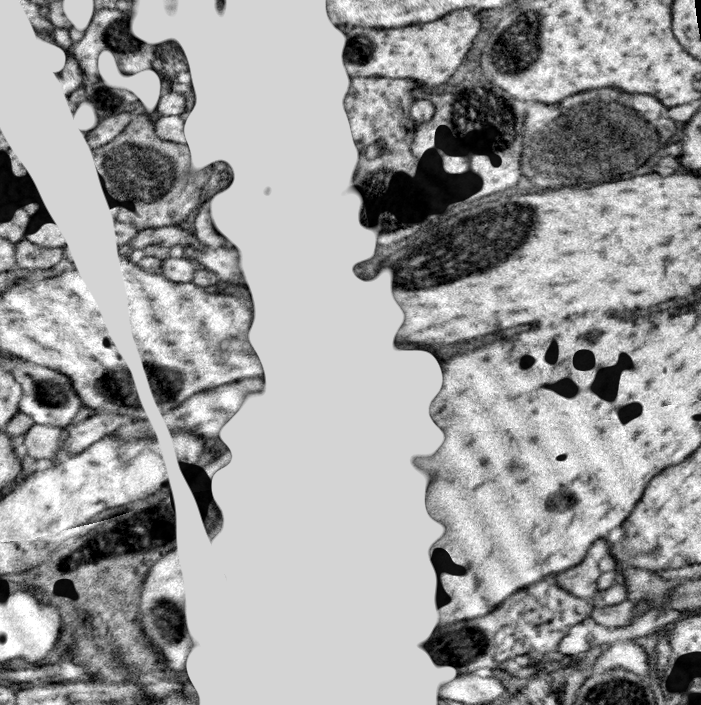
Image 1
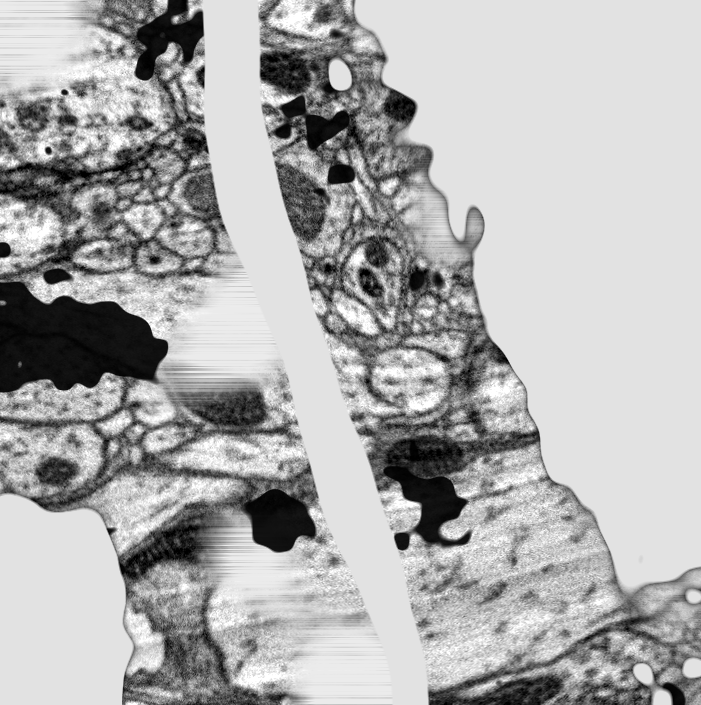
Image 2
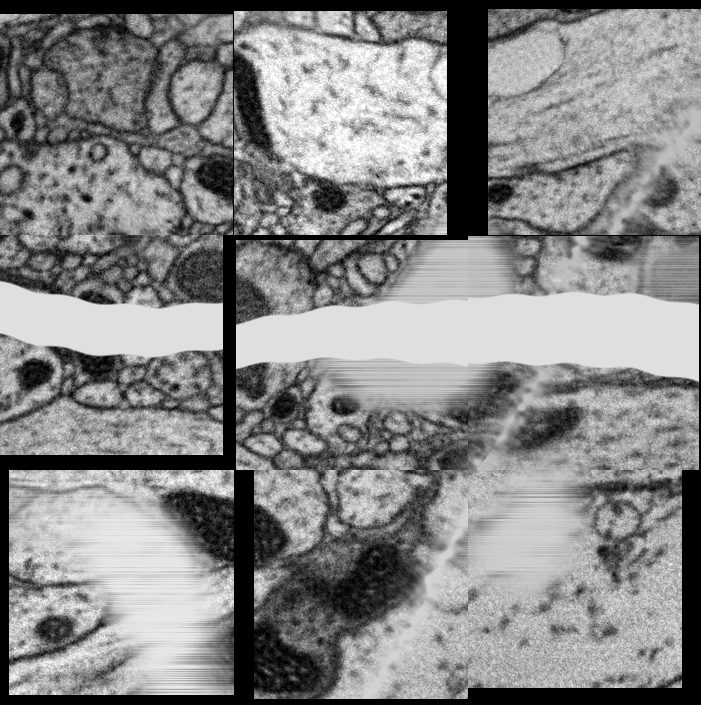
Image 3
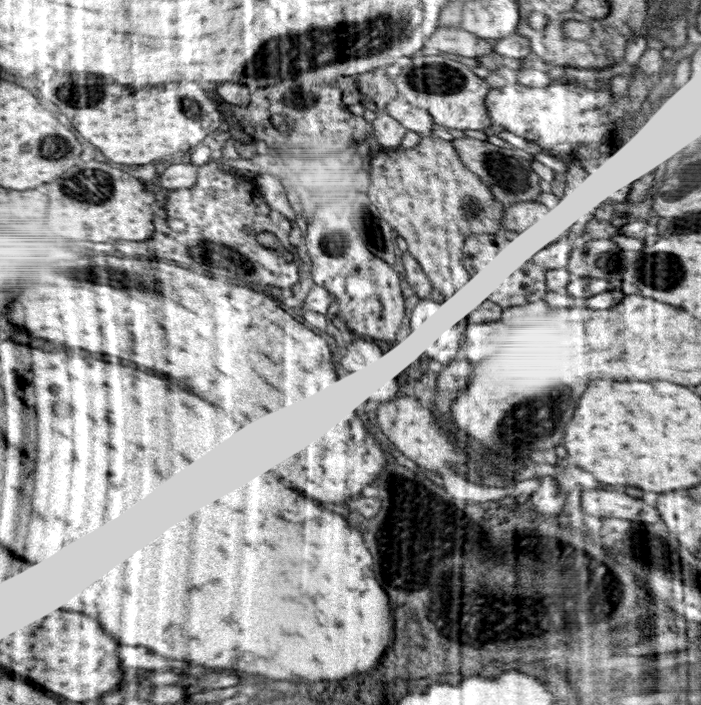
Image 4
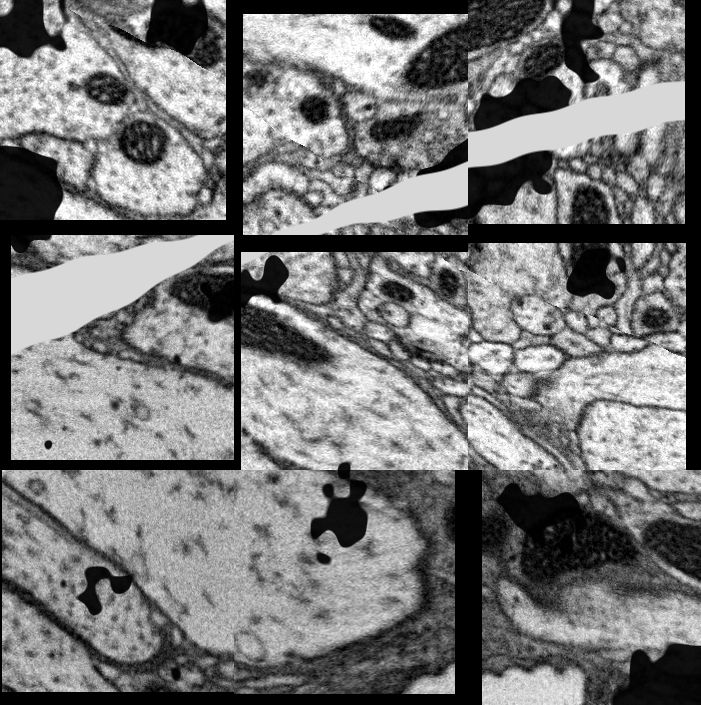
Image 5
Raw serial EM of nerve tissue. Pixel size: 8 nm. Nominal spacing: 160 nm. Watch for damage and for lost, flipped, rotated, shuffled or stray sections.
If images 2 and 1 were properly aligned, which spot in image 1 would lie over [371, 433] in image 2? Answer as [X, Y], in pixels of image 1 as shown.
[240, 387]

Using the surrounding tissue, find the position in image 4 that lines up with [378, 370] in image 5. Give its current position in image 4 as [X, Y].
[317, 351]

